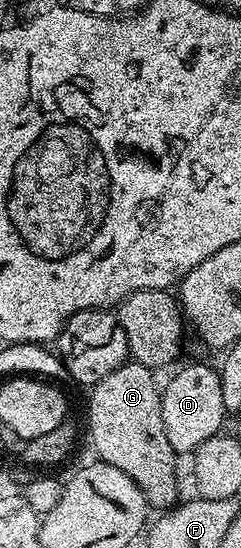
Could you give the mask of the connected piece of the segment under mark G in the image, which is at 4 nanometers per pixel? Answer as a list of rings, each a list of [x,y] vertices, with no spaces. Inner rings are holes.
[[[133,359],[127,360],[125,365],[116,367],[116,371],[112,371],[112,375],[108,375],[104,379],[100,379],[93,387],[89,390],[90,393],[90,410],[87,411],[86,417],[90,420],[90,441],[94,444],[94,449],[98,452],[96,455],[99,462],[106,462],[111,464],[112,467],[119,468],[125,475],[128,475],[132,479],[133,483],[136,483],[141,493],[144,494],[147,504],[154,510],[166,511],[173,508],[180,499],[178,497],[178,461],[179,458],[176,456],[172,443],[168,443],[168,435],[164,431],[164,415],[162,414],[162,395],[160,392],[160,385],[154,382],[156,377],[155,370],[149,369],[147,365],[141,365],[138,361]]]

